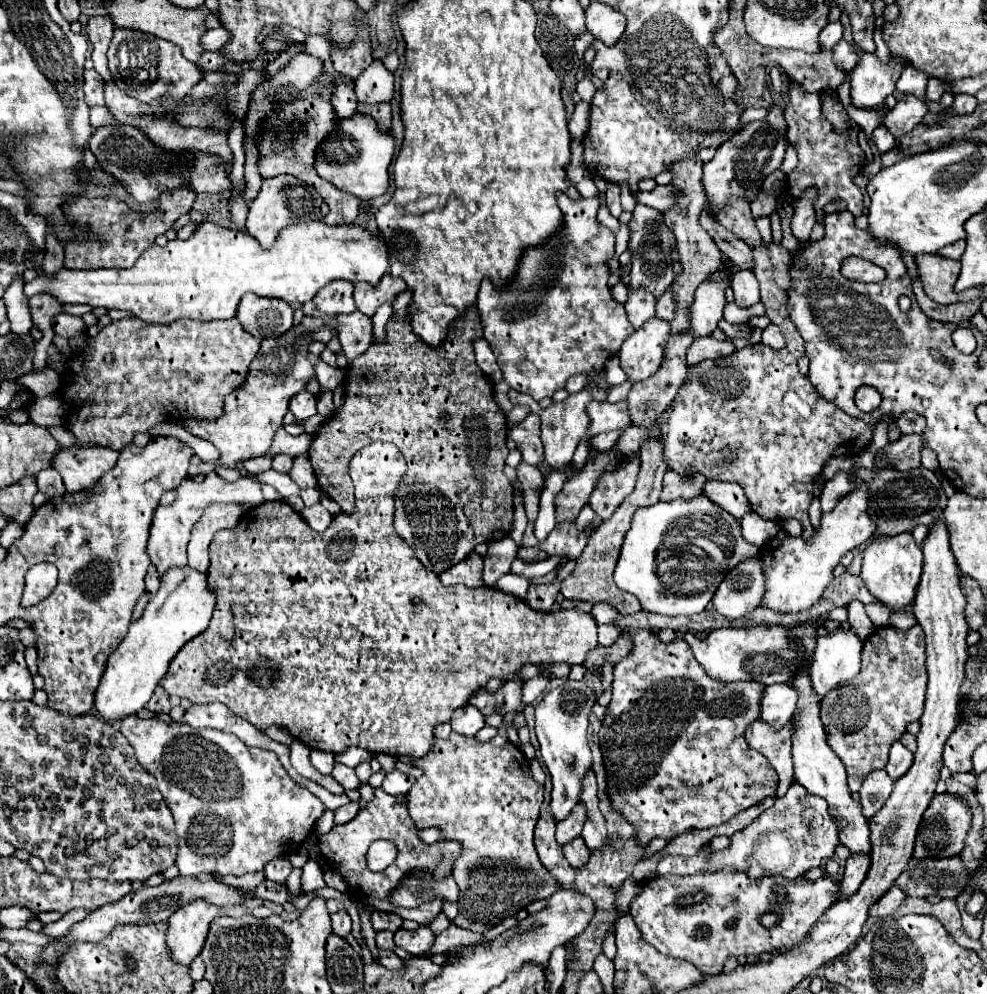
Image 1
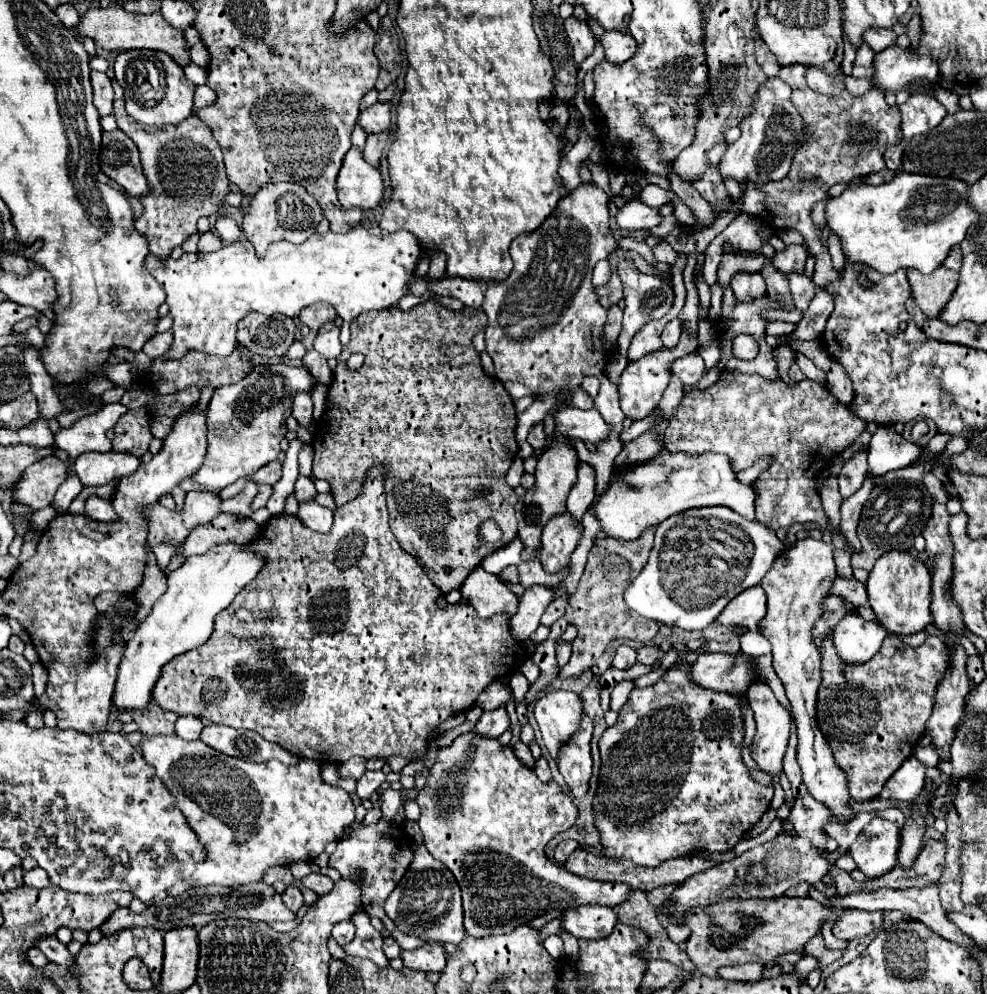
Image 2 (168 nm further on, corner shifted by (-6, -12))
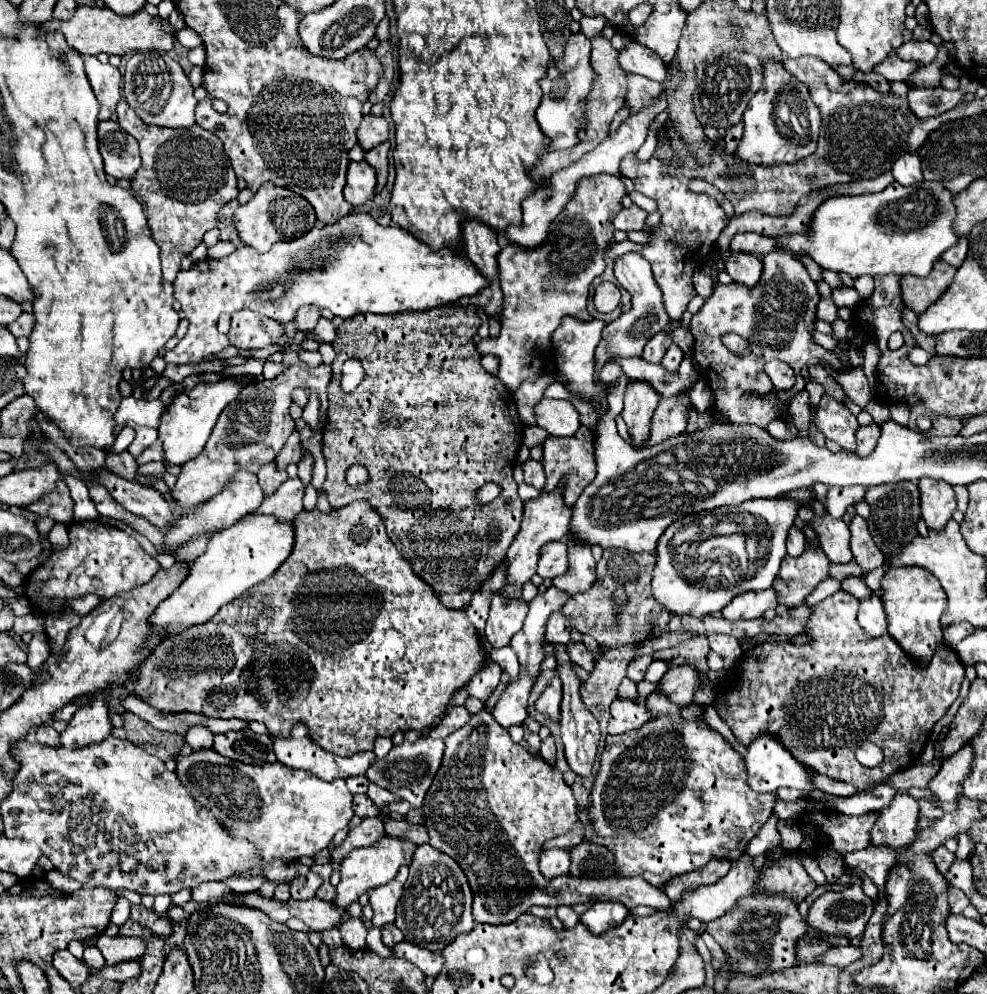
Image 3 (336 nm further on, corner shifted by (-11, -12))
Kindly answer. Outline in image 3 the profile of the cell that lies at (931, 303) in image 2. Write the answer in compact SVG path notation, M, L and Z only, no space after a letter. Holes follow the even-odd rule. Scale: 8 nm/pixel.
M938 260L934 264L934 270L926 278L918 276L902 276L902 300L906 308L912 308L916 314L928 310L938 296L942 296L948 290L948 284L952 284L956 274L956 268L946 264L944 260Z

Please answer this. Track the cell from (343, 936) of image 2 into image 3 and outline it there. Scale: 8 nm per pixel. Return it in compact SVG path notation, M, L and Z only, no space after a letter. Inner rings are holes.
M350 918L348 922L344 922L340 926L340 934L344 944L352 950L362 950L366 946L366 928L358 918Z

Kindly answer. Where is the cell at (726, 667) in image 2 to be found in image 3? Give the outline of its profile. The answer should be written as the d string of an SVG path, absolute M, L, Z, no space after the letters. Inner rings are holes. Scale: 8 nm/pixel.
M690 664L684 666L676 666L672 670L668 670L662 678L662 692L666 692L676 704L690 704L696 696L696 692L702 686L702 678L700 678L700 670L692 668Z

